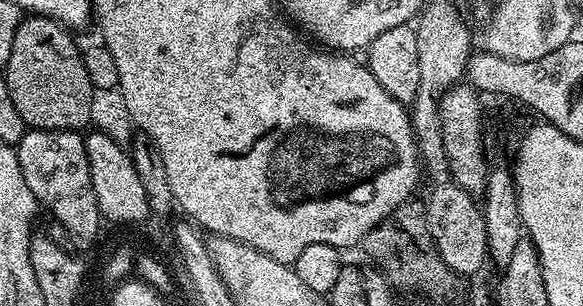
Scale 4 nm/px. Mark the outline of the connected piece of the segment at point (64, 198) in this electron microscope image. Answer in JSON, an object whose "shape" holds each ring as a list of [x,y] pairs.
{"shape":[[[27,129],[17,146],[21,175],[25,175],[25,183],[29,183],[29,191],[33,191],[36,202],[43,205],[55,216],[55,221],[79,245],[91,245],[99,237],[101,214],[97,195],[93,191],[93,179],[89,175],[89,159],[85,155],[85,140],[78,132],[70,129],[52,131],[49,129]]]}

